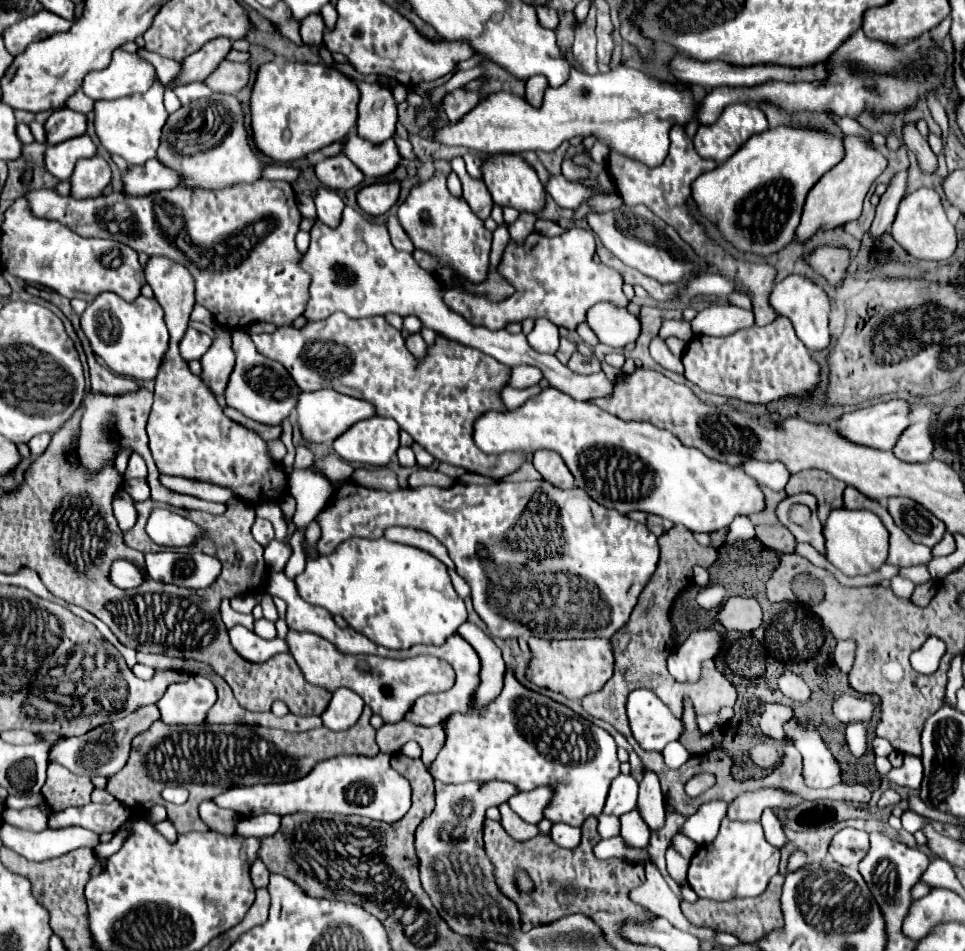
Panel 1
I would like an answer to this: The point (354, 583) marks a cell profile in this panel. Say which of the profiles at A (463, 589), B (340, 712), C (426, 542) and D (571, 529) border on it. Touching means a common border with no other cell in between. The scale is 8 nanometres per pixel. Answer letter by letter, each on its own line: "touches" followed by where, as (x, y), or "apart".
A: touches (453, 586)
B: apart
C: touches (419, 549)
D: touches (348, 539)

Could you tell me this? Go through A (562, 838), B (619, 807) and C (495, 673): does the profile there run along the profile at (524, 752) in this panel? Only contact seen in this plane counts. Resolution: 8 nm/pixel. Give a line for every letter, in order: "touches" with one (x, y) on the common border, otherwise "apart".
A: touches (567, 824)
B: touches (608, 791)
C: touches (496, 695)

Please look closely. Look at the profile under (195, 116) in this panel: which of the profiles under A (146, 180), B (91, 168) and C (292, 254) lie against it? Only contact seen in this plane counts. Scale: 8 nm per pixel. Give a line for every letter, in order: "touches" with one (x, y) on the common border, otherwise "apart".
A: touches (172, 168)
B: apart
C: touches (220, 187)

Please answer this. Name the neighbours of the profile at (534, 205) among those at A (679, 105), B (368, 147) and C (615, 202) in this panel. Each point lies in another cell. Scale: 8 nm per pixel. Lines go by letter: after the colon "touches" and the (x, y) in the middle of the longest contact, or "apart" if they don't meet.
A: touches (500, 154)
B: apart
C: apart

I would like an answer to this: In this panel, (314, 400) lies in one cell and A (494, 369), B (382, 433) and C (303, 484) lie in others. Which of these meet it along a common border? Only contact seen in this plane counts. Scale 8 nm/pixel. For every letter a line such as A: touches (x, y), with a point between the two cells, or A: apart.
A: touches (345, 395)
B: touches (351, 425)
C: apart

